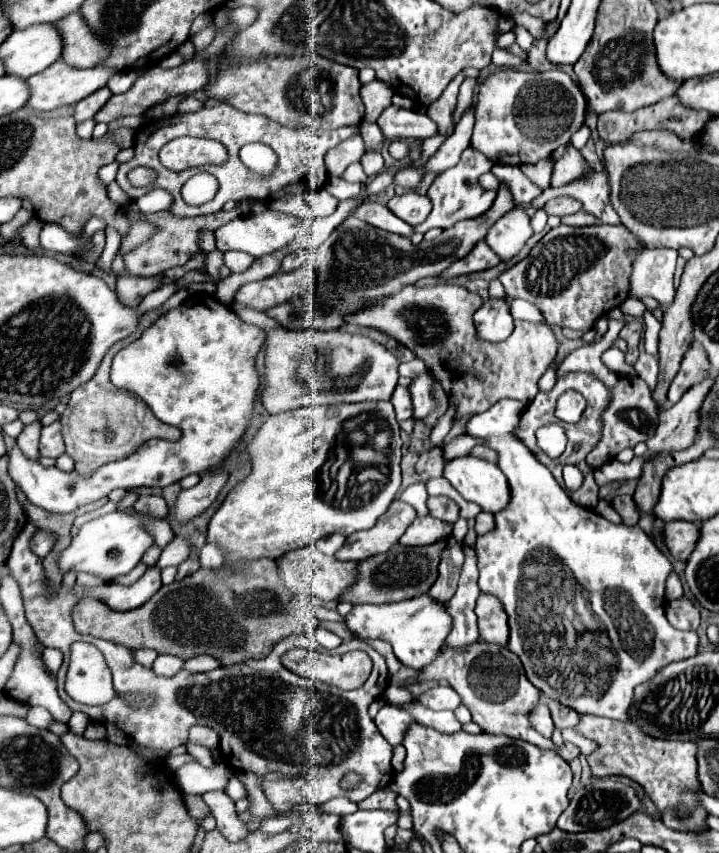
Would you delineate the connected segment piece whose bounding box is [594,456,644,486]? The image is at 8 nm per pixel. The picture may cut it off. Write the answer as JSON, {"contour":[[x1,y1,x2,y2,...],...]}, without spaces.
{"contour":[[636,456,630,464,622,464,618,460,612,460,610,464,604,464,602,468,594,470,596,484,604,486,604,484,610,484,616,480,634,480,640,476,642,464,644,464,644,460,640,456]]}

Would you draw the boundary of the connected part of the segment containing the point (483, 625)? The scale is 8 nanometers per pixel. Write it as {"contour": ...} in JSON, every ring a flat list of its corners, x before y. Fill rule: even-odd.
{"contour":[[480,594,476,600,476,616,478,616,478,632,480,638,486,642,506,646,508,640,508,622,502,606,494,596]]}

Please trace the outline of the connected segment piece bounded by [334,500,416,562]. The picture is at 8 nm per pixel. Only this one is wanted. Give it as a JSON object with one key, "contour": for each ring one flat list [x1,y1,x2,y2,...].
{"contour":[[394,500,390,508,376,520,370,530,360,530,346,538,346,544,334,554,338,560,366,560,374,554,390,550,416,518,416,510]]}

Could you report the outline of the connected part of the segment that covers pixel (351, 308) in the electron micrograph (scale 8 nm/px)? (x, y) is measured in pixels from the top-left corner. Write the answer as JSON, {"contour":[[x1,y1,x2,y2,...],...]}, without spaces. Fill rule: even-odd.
{"contour":[[506,186,498,188,498,196,488,212,474,220,462,220,454,228,444,230,432,242,422,240,422,244,412,246,410,238,384,232,374,228,358,218,346,218,332,236,316,248,316,290,312,298,300,296,270,308,266,314,274,318,286,330,338,330,344,324,344,316,356,314,362,308,382,302,388,296,394,296,404,286,416,284,422,278,438,276,452,262,468,256,472,248,484,240,490,226,514,208,512,194]]}

